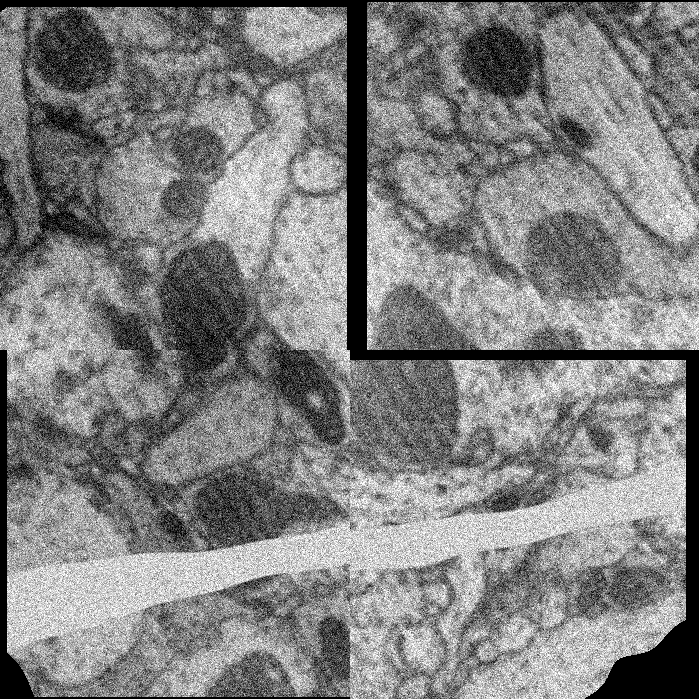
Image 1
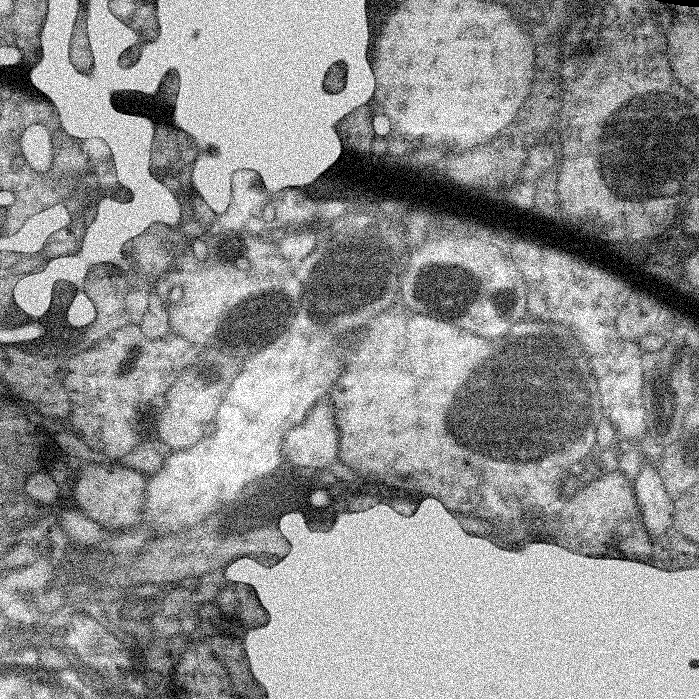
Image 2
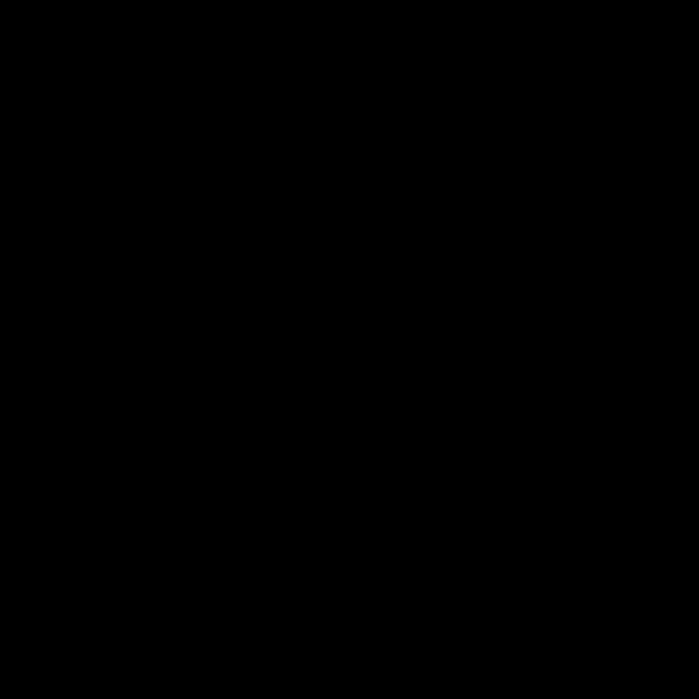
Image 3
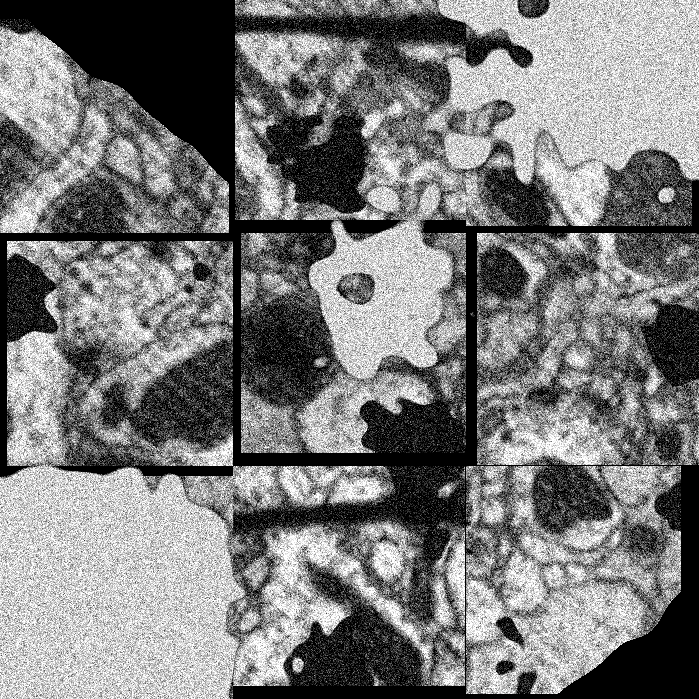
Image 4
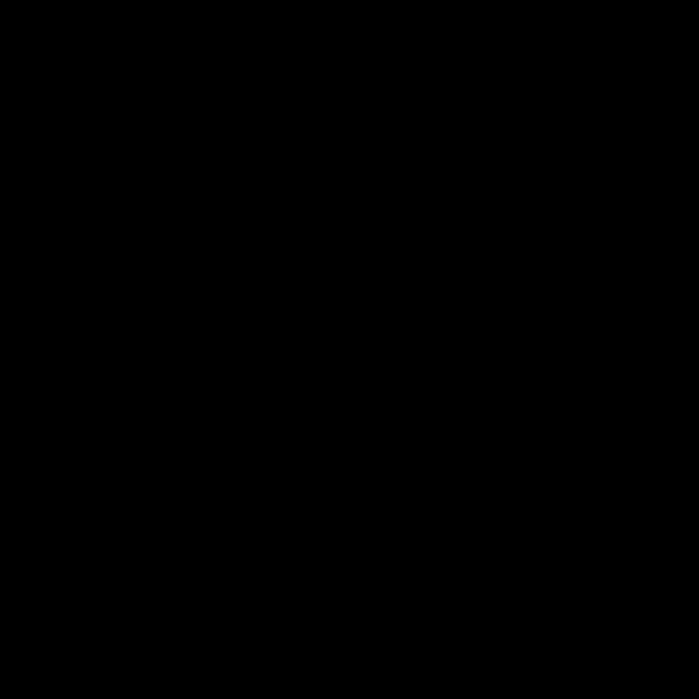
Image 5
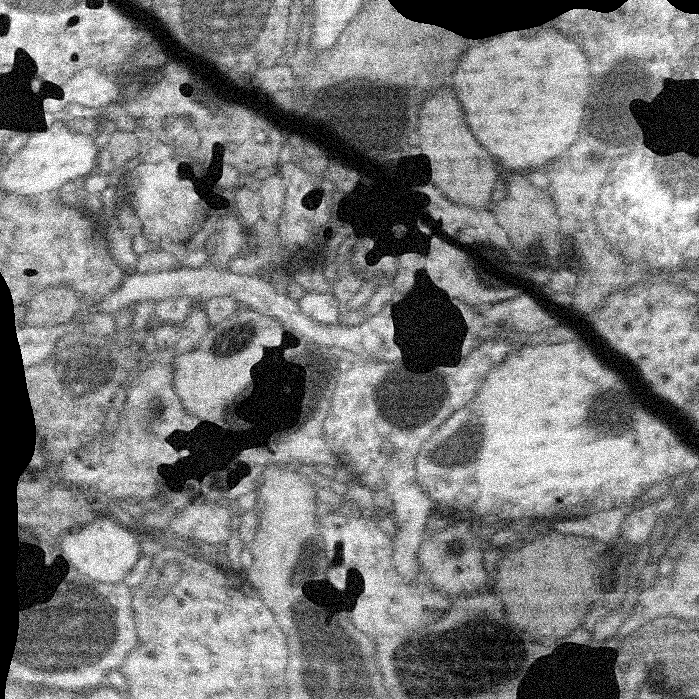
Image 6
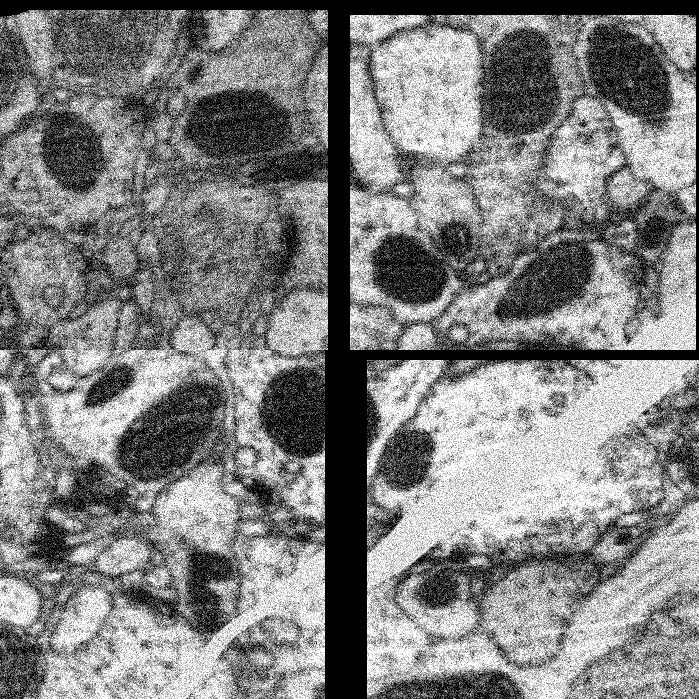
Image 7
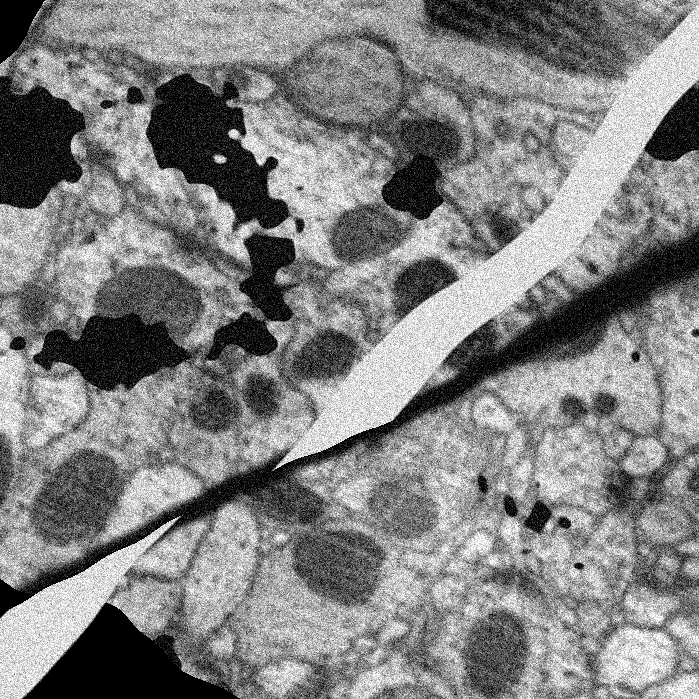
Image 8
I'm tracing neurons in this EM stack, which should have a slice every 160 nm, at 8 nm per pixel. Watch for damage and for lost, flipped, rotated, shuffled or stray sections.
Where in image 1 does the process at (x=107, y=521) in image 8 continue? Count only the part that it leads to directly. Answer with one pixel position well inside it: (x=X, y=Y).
(x=33, y=534)

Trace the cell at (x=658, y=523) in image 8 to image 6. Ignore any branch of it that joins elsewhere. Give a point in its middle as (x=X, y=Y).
(x=51, y=308)

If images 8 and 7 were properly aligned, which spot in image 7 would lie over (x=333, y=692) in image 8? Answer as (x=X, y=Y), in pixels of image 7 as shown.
(x=181, y=40)

